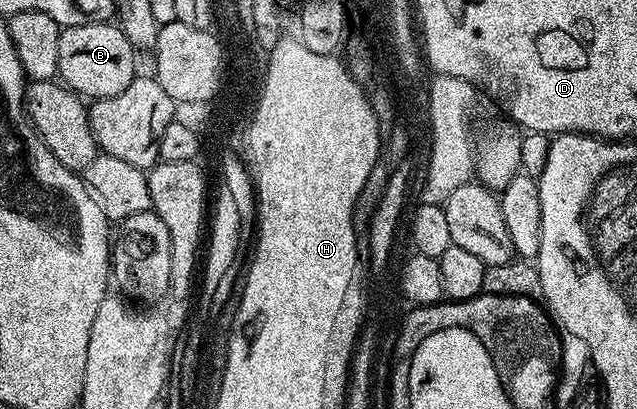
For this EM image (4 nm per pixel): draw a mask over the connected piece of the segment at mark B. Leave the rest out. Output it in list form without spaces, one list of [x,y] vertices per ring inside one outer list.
[[[89,21],[77,27],[65,27],[58,41],[58,79],[68,90],[75,91],[88,101],[114,97],[122,93],[122,89],[126,89],[132,79],[137,78],[136,55],[137,48],[133,47],[115,22]]]

